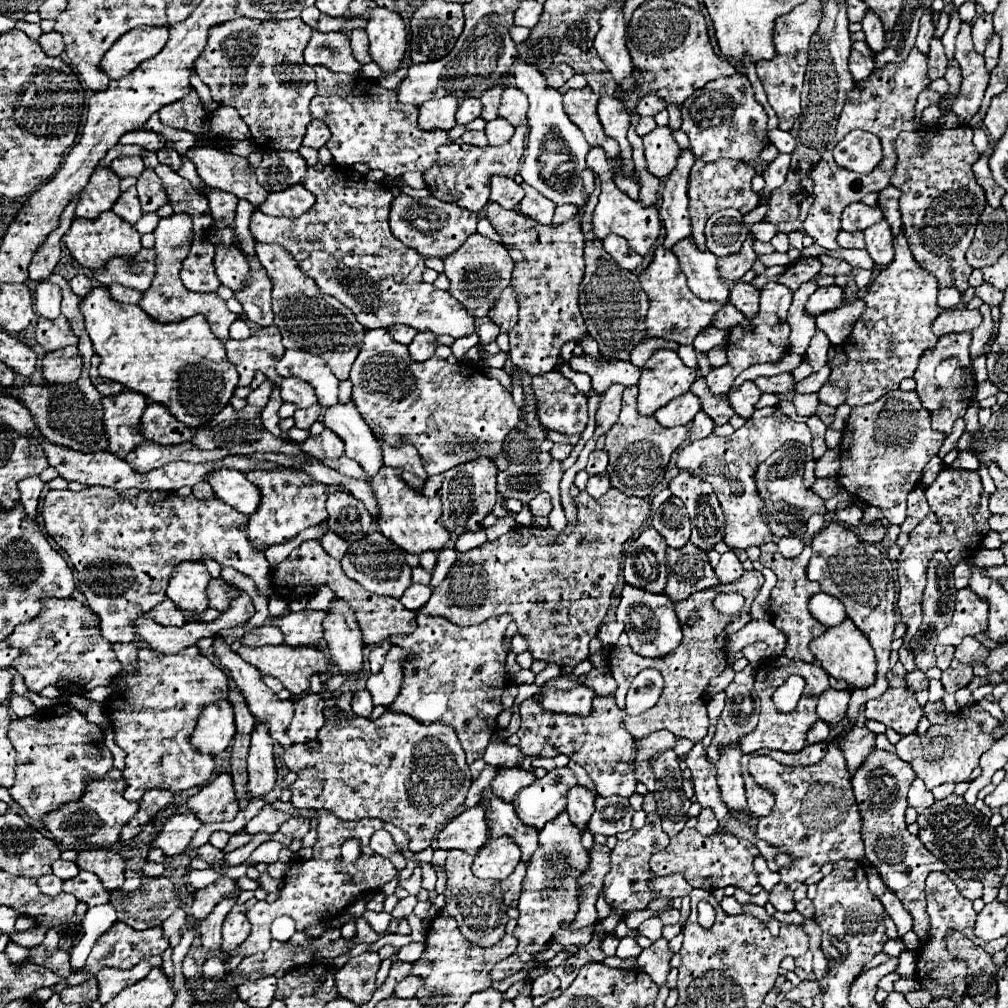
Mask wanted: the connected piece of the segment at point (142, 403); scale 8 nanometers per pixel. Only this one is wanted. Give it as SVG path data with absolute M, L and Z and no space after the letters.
M126 390L116 396L104 396L104 434L108 440L108 452L118 458L126 458L144 438L142 414L148 406L144 394Z

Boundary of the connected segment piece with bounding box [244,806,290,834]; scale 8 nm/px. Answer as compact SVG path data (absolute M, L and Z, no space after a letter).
M264 806L260 810L258 816L254 816L248 824L246 824L246 832L248 834L260 834L260 832L266 832L266 834L274 834L278 830L278 826L282 822L286 822L290 816L284 814L284 812L278 812L274 810L272 806Z

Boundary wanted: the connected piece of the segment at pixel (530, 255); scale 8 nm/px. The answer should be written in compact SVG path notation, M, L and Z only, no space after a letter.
M496 202L488 204L486 218L490 220L494 230L502 238L502 244L506 248L516 248L524 254L524 260L514 264L514 272L512 272L512 280L510 280L512 288L516 292L516 300L520 304L520 316L518 316L518 324L508 332L508 336L510 336L510 360L518 370L526 372L528 376L546 374L546 372L554 370L558 364L560 348L570 340L582 342L582 338L588 336L584 318L578 308L578 286L584 276L584 236L580 230L582 208L584 206L580 206L580 212L568 222L562 222L558 226L556 224L544 226L544 224L538 224L534 218L524 216L516 210L506 210L506 208L498 206Z

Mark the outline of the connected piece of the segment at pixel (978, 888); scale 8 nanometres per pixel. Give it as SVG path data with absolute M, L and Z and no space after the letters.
M946 870L946 874L950 876L950 880L958 886L958 890L962 892L962 896L966 896L968 900L976 900L982 896L982 882L974 882L974 880L964 880L960 876L956 876L956 872Z

